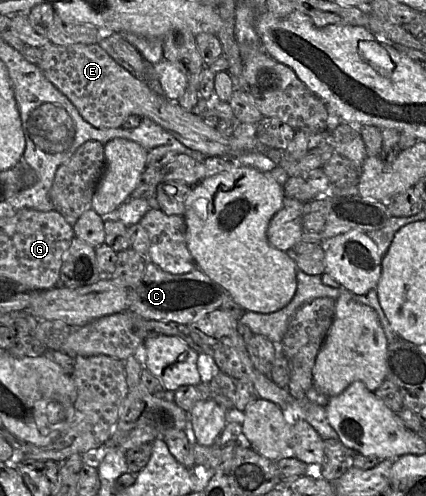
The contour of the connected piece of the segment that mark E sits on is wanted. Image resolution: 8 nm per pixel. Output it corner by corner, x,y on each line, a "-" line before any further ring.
50,42
40,49
42,56
37,66
43,75
70,100
80,116
97,129
121,127
129,116
137,115
160,125
181,144
205,158
238,157
248,152
235,148
229,137
221,135
197,114
185,111
177,102
150,89
142,78
137,78
117,64
98,44
59,46

